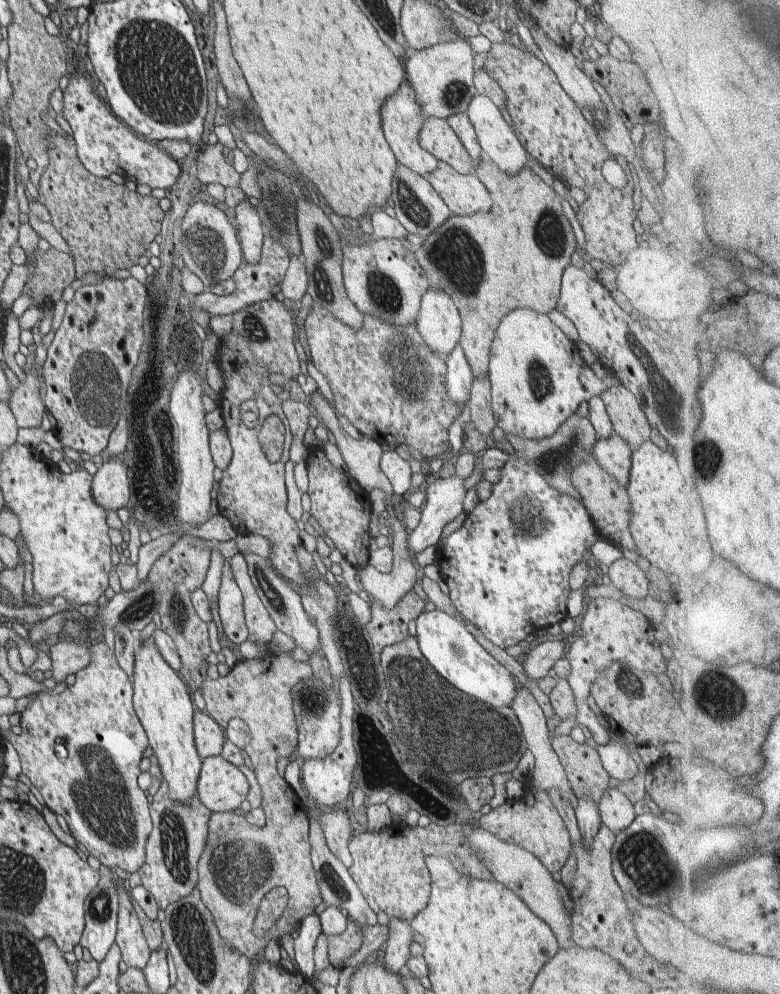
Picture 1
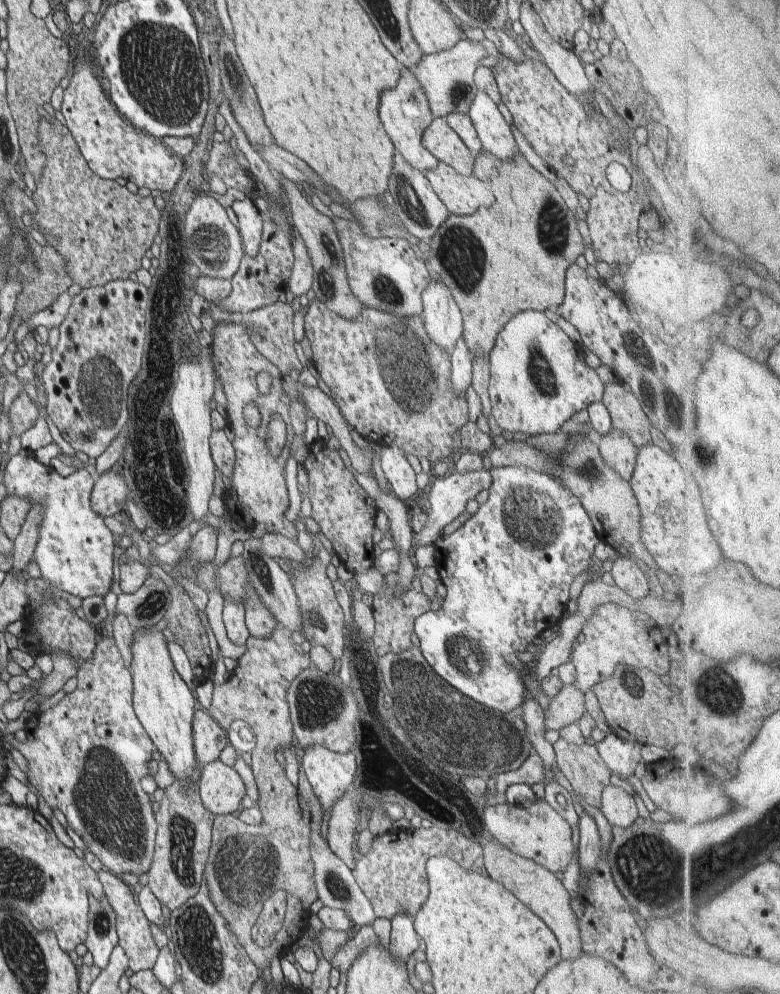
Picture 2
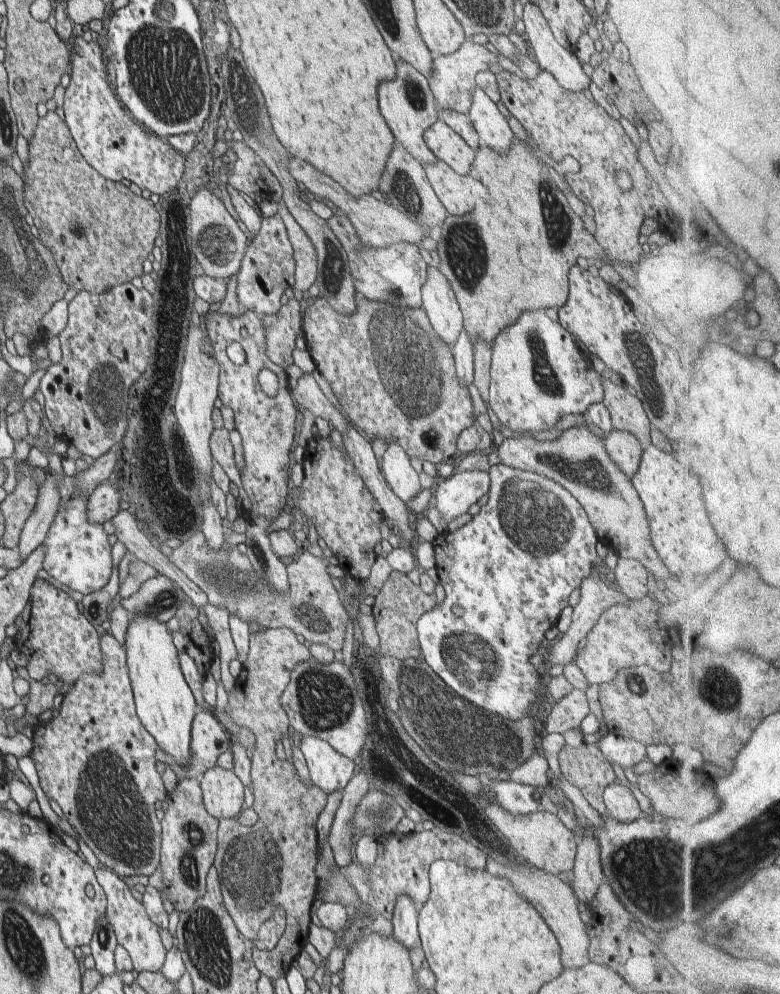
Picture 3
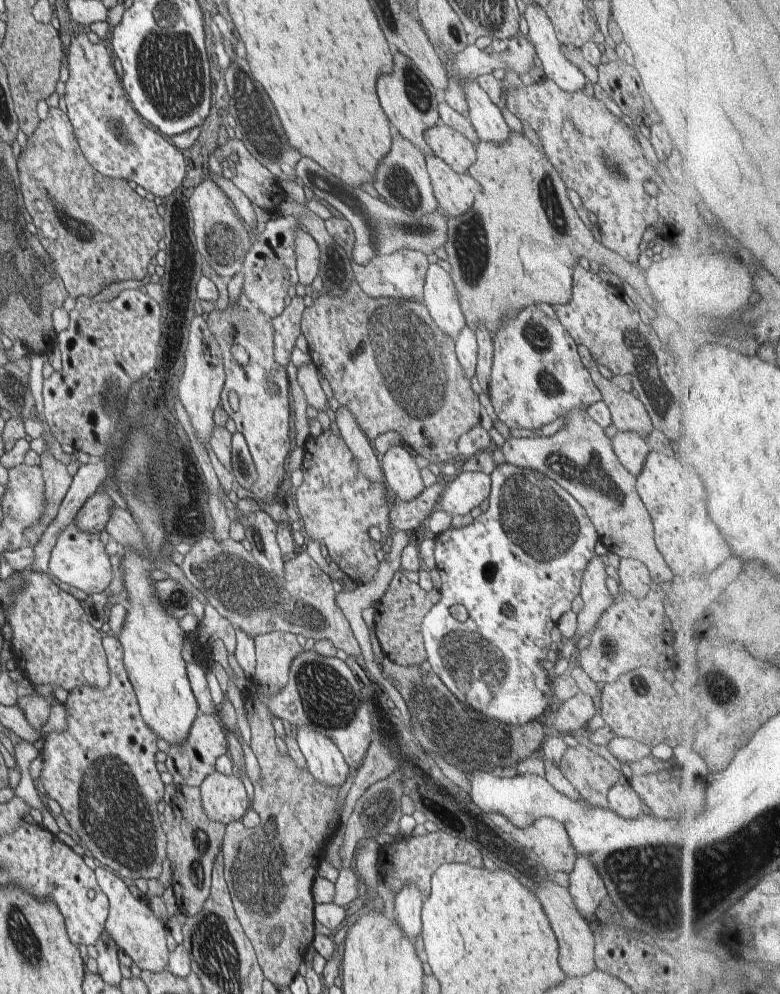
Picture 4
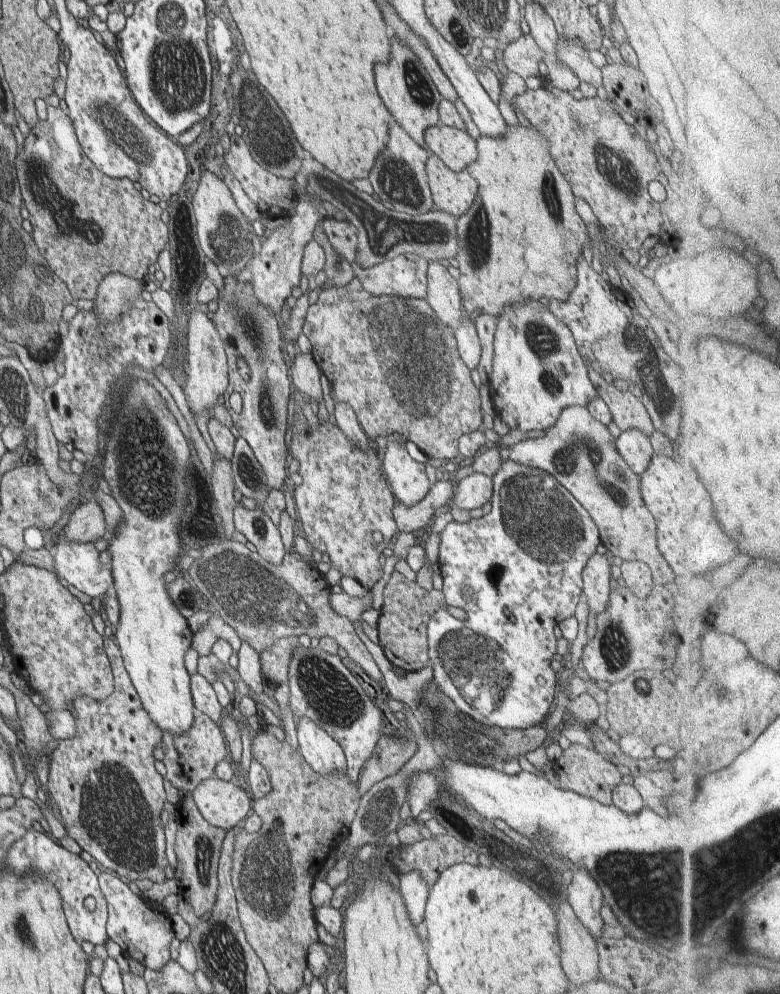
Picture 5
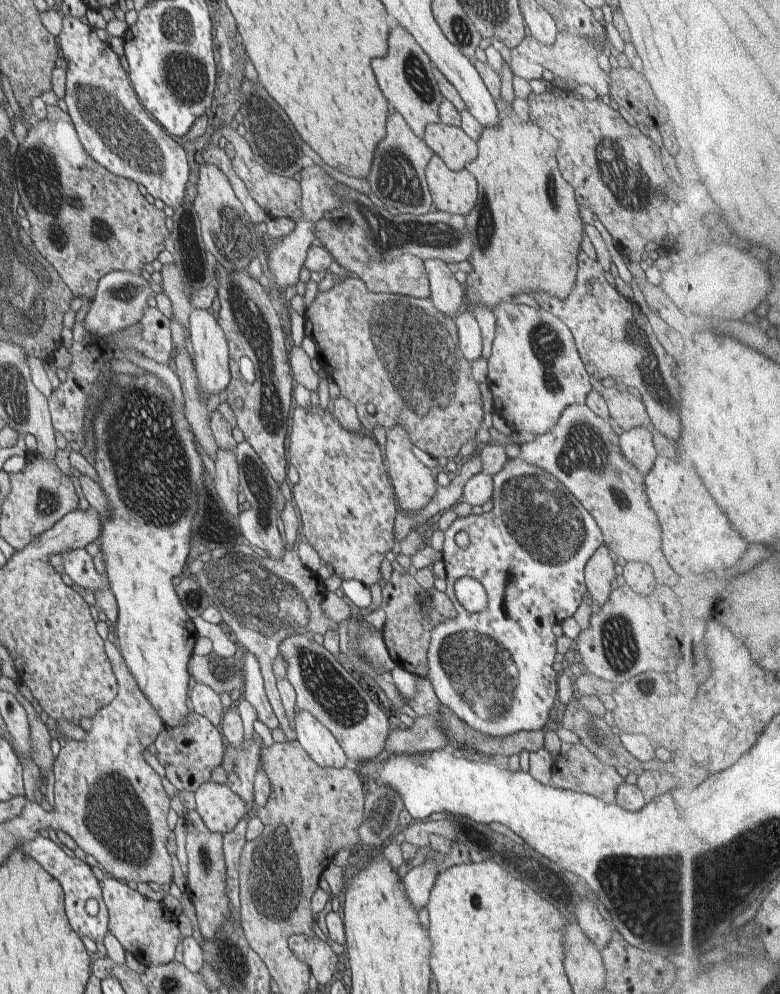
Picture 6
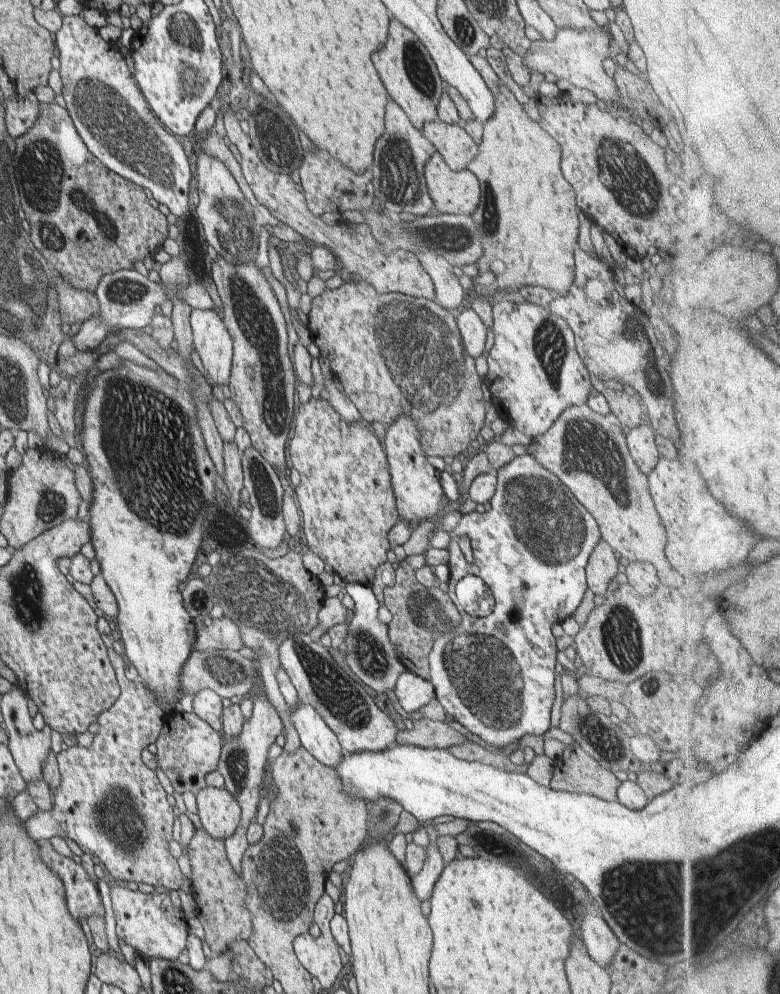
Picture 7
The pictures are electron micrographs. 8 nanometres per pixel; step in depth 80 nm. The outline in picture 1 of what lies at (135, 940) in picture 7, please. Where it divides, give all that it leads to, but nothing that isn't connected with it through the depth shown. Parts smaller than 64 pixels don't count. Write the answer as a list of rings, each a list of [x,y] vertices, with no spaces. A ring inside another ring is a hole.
[[[118,882],[117,895],[119,898],[119,911],[117,912],[116,944],[121,950],[123,961],[133,969],[143,968],[150,960],[152,950],[146,940],[141,922],[136,914],[132,898],[128,894],[126,884]]]

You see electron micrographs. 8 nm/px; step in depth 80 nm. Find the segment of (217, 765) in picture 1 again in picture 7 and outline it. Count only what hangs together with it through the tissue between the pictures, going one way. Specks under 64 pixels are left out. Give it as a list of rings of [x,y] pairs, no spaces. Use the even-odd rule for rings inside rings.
[[[206,786],[196,794],[196,800],[198,818],[212,838],[225,841],[236,832],[241,808],[226,788]]]

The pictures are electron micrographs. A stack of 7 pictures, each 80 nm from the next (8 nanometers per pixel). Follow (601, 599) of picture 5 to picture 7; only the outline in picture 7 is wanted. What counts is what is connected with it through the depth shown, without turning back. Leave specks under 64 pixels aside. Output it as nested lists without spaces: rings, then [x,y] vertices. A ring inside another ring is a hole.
[[[601,538],[593,548],[585,566],[587,587],[598,596],[607,595],[608,582],[619,572],[618,563],[618,554]]]

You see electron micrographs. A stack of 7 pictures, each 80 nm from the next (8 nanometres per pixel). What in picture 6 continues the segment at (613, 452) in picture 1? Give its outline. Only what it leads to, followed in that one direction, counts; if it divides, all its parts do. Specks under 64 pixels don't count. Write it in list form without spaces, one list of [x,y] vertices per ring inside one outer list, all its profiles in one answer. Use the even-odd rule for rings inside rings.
[[[634,427],[619,436],[619,447],[627,460],[647,475],[666,444],[666,435],[659,435],[650,427]]]

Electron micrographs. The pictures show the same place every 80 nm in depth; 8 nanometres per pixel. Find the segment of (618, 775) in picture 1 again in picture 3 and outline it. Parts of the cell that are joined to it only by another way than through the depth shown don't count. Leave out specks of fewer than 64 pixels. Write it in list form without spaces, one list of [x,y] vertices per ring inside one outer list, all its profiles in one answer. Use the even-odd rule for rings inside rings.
[[[610,733],[596,745],[611,764],[619,764],[622,768],[632,768],[647,758],[647,747],[632,737]]]

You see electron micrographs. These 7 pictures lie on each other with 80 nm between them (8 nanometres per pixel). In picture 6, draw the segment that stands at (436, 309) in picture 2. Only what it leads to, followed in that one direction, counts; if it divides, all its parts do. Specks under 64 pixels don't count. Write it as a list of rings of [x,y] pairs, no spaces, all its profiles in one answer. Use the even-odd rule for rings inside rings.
[[[424,259],[423,261],[429,278],[431,301],[441,313],[454,317],[458,308],[462,306],[465,288],[443,260]]]

